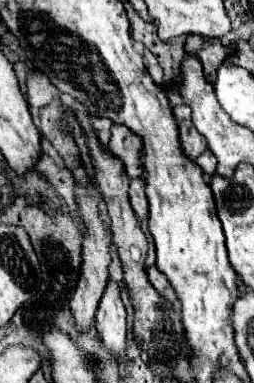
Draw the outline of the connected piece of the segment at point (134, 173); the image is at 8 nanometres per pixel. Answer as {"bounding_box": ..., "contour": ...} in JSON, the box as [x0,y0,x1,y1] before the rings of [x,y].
{"bounding_box":[108,125,142,179],"contour":[[[112,125],[112,137],[110,137],[108,149],[112,155],[122,159],[130,179],[142,175],[142,163],[140,163],[142,137],[140,135],[128,131],[124,125]]]}

